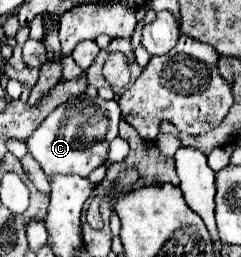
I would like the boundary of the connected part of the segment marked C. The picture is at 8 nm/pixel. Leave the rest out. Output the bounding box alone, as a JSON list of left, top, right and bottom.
[27,94,121,176]

